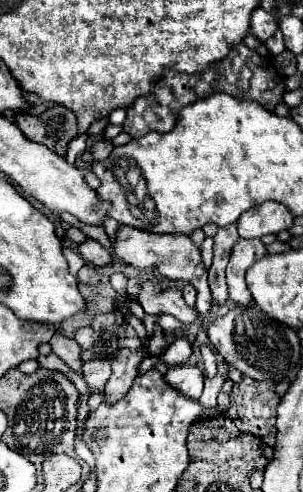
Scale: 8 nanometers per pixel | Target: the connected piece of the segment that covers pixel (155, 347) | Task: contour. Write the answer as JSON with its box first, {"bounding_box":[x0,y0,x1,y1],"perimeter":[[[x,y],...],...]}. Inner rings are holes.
{"bounding_box":[147,323,166,355],"perimeter":[[[155,323],[153,336],[150,338],[147,349],[150,355],[158,355],[166,347],[164,331],[161,326]]]}

